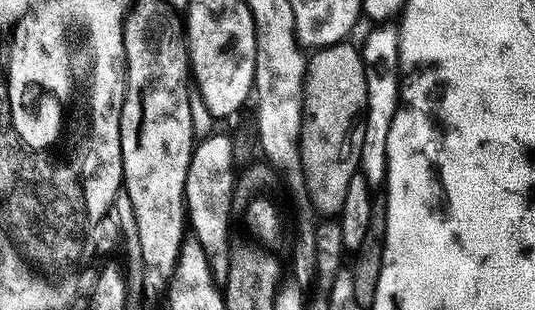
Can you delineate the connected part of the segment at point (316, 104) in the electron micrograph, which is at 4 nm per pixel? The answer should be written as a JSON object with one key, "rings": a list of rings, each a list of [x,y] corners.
{"rings":[[[344,40],[337,45],[329,45],[326,49],[314,52],[308,58],[302,87],[303,123],[300,140],[303,173],[306,176],[307,191],[310,193],[314,210],[325,219],[333,219],[340,214],[343,199],[347,199],[347,187],[361,167],[367,103],[365,61],[361,58],[361,49],[349,44],[348,40]]]}

